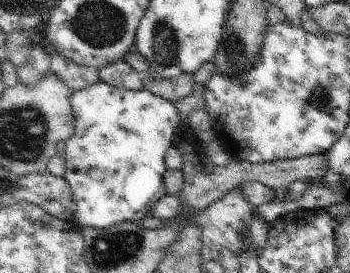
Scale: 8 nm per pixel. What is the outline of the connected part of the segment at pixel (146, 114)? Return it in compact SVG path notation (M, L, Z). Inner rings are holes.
M97 82L85 90L75 90L69 98L75 118L75 130L65 141L67 180L72 191L75 212L72 222L78 227L107 228L119 222L141 222L159 198L167 195L165 182L165 153L172 146L176 129L179 128L179 112L172 102L143 90L120 89L104 82Z

